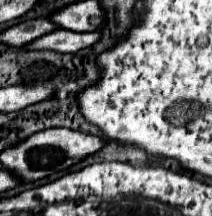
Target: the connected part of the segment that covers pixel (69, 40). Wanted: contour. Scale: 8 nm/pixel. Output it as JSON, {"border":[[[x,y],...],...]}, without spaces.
{"border":[[[58,27],[58,31],[52,31],[52,33],[48,33],[48,35],[42,35],[40,39],[36,39],[36,43],[28,43],[28,47],[24,47],[24,49],[30,49],[30,51],[38,51],[38,49],[50,49],[50,51],[58,51],[58,53],[76,53],[76,51],[80,51],[80,49],[84,49],[84,47],[90,47],[90,45],[94,45],[96,41],[98,41],[98,33],[94,31],[94,33],[76,33],[76,31],[68,31],[68,29],[60,29]]]}

